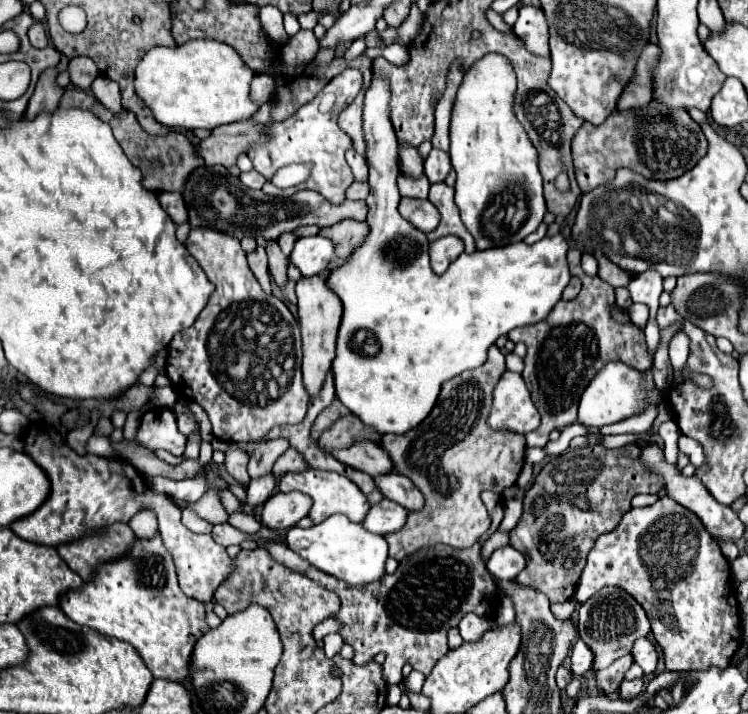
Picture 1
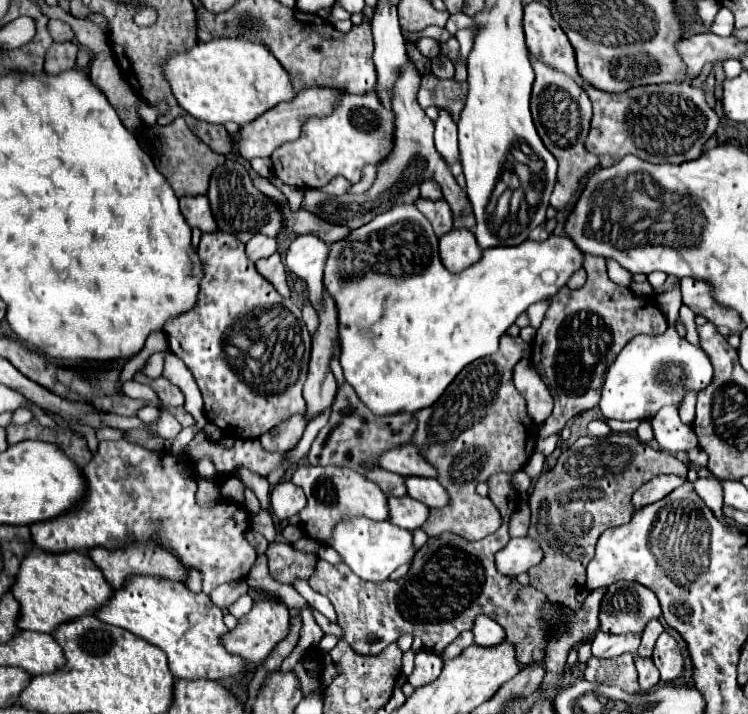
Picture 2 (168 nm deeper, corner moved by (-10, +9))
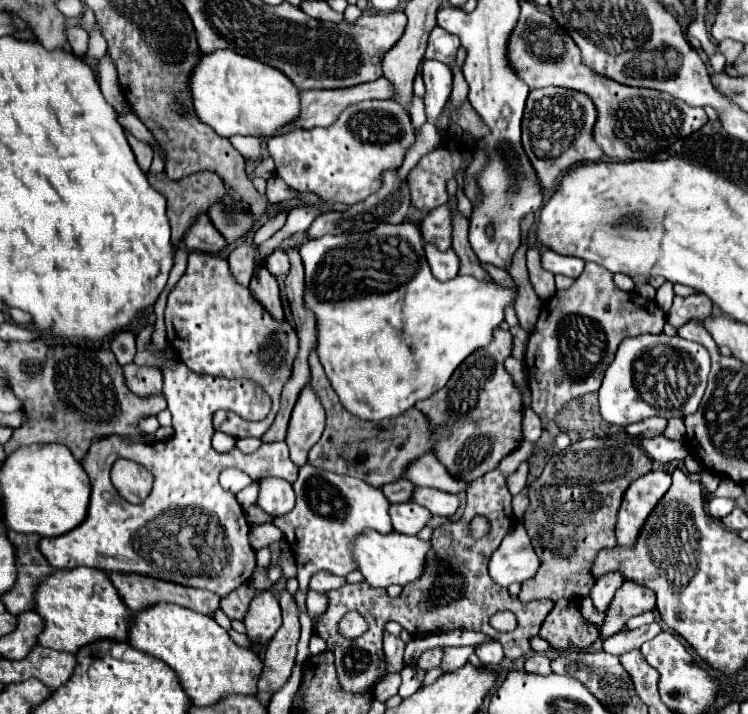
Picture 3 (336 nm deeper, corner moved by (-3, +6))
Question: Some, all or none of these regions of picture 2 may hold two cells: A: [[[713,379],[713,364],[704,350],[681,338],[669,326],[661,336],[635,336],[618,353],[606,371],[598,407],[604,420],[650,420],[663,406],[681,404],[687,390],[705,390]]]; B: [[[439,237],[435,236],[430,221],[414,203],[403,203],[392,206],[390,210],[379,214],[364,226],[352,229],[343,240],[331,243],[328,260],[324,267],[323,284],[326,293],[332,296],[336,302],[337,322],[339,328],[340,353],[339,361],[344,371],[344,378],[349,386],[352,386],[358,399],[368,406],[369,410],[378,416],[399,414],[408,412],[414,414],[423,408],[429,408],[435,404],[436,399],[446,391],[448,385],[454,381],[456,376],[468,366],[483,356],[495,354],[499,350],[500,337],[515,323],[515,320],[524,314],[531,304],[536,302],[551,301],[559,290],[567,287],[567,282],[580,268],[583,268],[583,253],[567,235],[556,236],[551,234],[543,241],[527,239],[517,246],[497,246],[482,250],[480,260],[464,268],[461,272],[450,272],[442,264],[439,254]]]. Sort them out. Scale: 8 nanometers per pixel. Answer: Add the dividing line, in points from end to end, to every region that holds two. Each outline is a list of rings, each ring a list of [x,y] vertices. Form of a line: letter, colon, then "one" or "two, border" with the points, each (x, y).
A: one
B: one

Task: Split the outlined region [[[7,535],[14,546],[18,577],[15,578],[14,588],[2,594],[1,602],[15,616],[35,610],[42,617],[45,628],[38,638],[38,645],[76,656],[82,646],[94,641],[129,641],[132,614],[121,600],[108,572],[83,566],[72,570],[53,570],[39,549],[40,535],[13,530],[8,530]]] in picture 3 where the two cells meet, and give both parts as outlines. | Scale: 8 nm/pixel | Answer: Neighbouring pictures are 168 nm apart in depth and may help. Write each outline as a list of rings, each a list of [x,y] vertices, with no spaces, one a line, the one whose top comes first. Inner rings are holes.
[[[8,530],[10,544],[14,546],[15,568],[18,577],[14,588],[2,594],[1,602],[15,616],[35,610],[34,595],[39,583],[53,574],[53,567],[39,549],[41,536]]]
[[[89,567],[54,570],[52,576],[39,583],[34,595],[35,612],[45,621],[38,645],[76,656],[82,646],[94,641],[129,641],[131,611],[121,600],[106,571]]]

